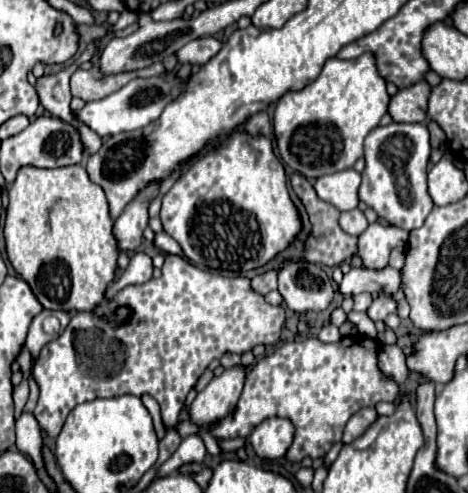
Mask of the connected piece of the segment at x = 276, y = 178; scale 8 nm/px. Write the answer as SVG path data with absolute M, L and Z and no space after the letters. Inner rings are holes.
M233 131L219 145L213 145L199 155L163 195L159 217L163 221L163 229L181 245L183 255L193 261L193 265L235 273L263 267L283 251L301 229L297 209L287 191L285 167L273 153L271 139L263 135L253 137L245 131Z

